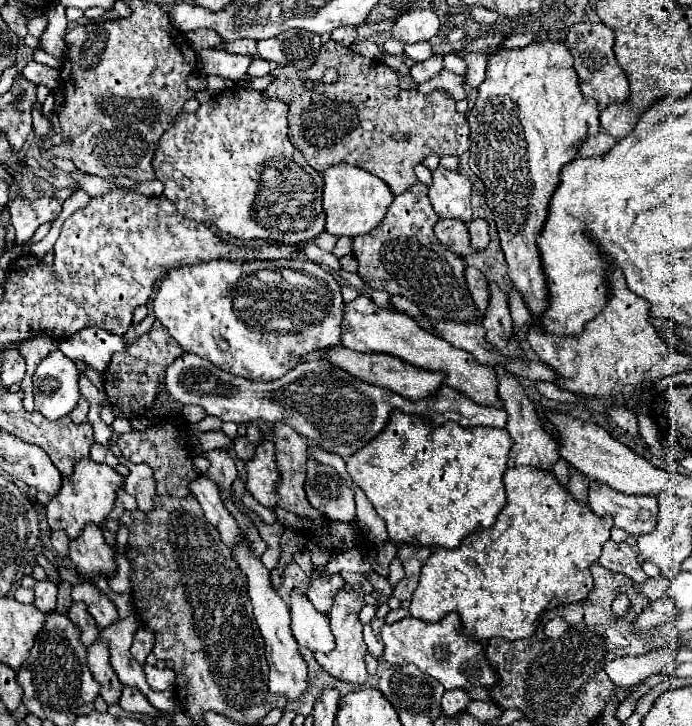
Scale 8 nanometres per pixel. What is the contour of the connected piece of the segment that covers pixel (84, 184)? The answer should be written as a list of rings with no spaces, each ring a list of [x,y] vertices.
[[[81,170],[71,172],[71,178],[89,194],[89,196],[99,196],[99,194],[107,194],[107,190],[119,190],[121,186],[105,180],[99,176],[91,174],[83,174]]]

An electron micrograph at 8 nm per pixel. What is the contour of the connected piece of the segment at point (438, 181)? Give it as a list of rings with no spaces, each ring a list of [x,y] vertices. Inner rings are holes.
[[[437,168],[433,172],[433,184],[429,186],[429,200],[439,218],[471,222],[471,182],[463,174]]]

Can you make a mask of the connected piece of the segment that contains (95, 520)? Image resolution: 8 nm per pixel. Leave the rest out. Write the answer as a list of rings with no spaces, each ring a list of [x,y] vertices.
[[[89,458],[75,462],[75,474],[69,478],[63,478],[63,486],[57,496],[51,498],[47,510],[47,522],[51,530],[65,530],[69,538],[77,538],[87,524],[97,524],[103,528],[103,522],[109,518],[109,514],[115,508],[117,490],[123,488],[125,478],[119,476],[113,468],[107,464],[97,464]]]

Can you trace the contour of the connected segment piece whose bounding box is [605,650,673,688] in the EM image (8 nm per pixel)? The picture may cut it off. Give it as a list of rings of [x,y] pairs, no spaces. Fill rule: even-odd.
[[[657,650],[643,656],[625,656],[609,662],[605,666],[605,672],[615,682],[617,688],[633,688],[641,680],[645,680],[651,674],[659,674],[665,664],[673,660],[671,654]]]

